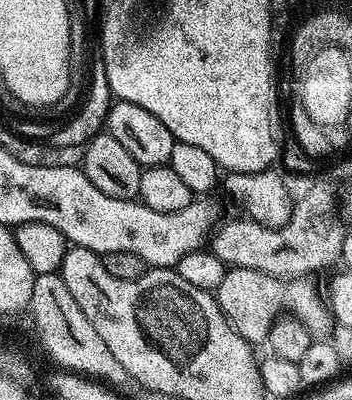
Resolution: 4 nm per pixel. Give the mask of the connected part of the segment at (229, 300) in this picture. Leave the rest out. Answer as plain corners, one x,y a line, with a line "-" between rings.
236,266
227,269
224,280
216,291
216,297
222,315
230,321
231,328
245,342
262,344
266,341
267,332
285,314
293,316
311,332
317,332
324,329
326,325
331,325
332,318
323,295
321,298
312,287
301,286
302,284
298,280
277,278
271,274
256,272
252,268

